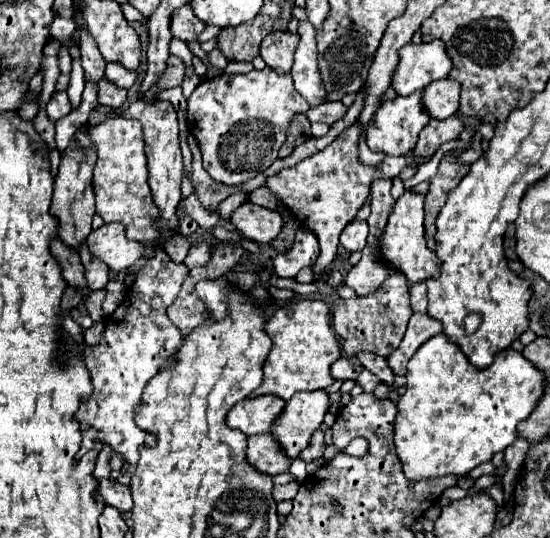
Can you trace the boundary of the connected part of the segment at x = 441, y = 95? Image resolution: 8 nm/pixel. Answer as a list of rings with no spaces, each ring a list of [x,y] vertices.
[[[440,79],[424,89],[424,111],[432,119],[448,119],[458,111],[460,85],[452,79]]]

